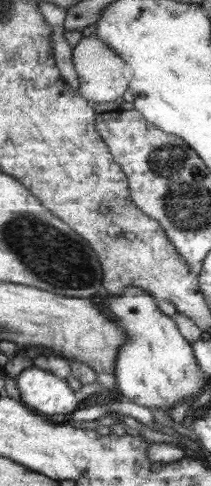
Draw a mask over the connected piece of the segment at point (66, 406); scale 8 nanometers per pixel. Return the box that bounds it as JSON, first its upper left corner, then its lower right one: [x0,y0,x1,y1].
[16,365,80,417]

